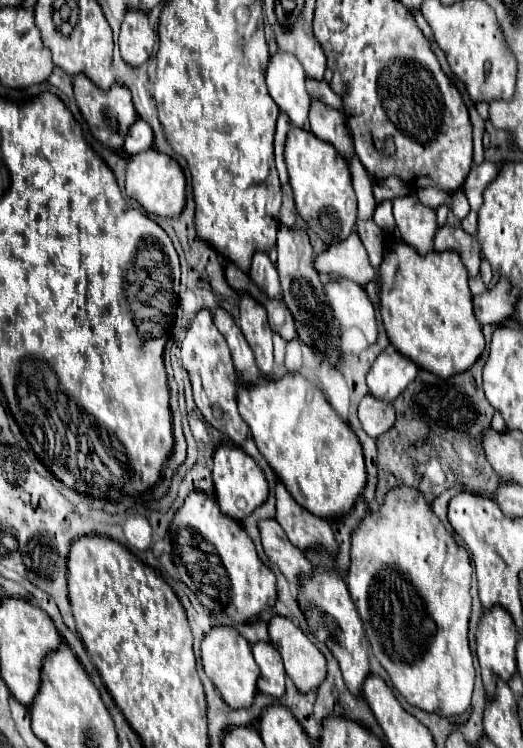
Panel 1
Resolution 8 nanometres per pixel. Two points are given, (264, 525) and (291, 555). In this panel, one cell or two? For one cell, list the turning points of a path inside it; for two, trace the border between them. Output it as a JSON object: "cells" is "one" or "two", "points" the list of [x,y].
{"cells":"one","points":[[285,550]]}

